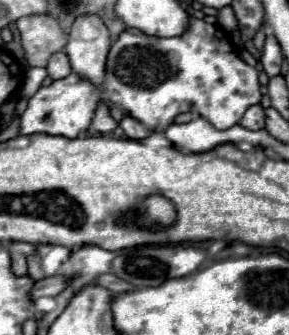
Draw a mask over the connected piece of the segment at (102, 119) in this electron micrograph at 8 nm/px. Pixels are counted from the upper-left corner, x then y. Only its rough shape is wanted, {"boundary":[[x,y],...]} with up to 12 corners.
{"boundary":[[99,101],[91,129],[111,133],[117,121],[109,105]]}

